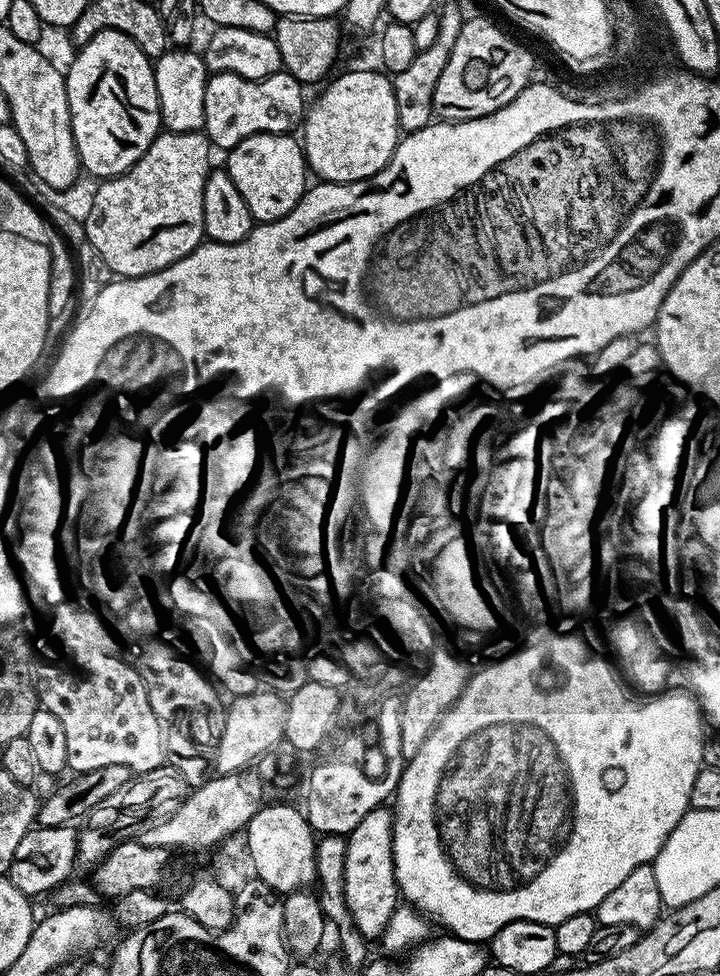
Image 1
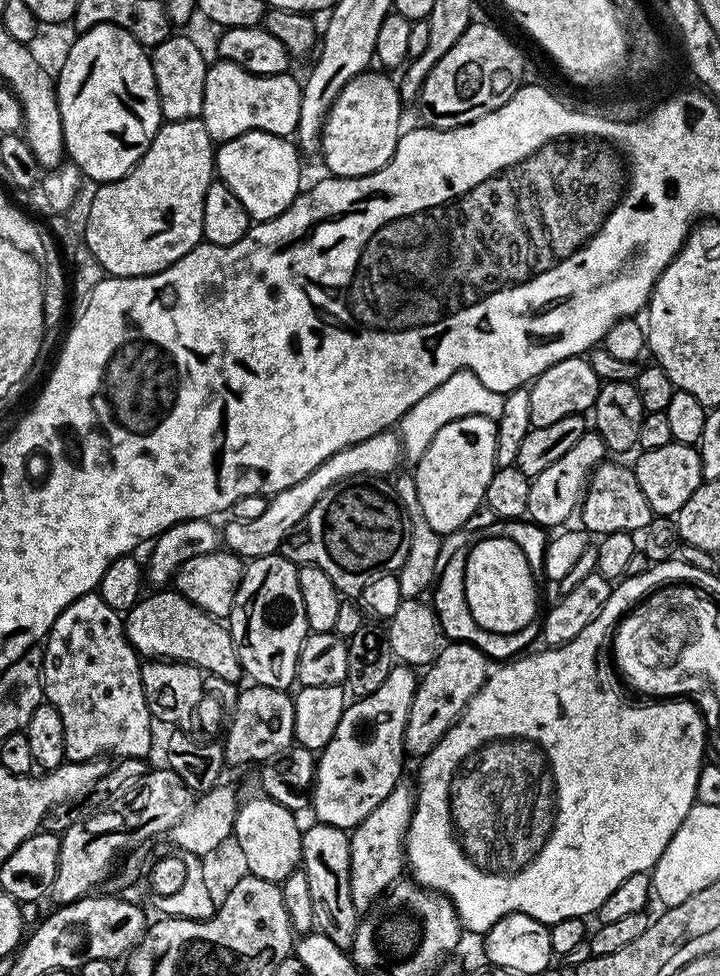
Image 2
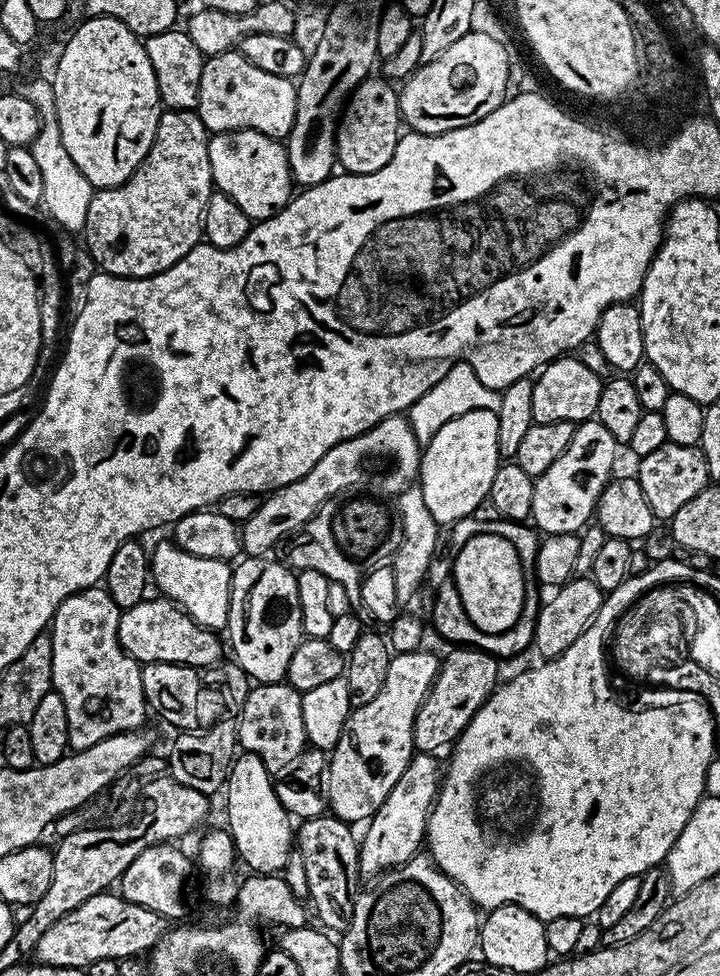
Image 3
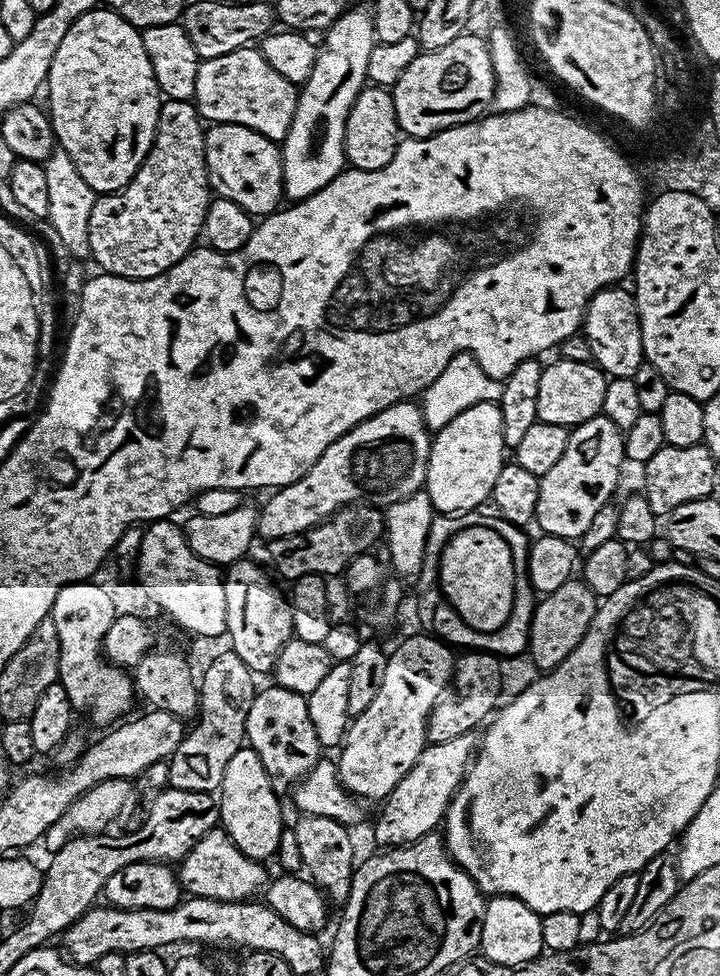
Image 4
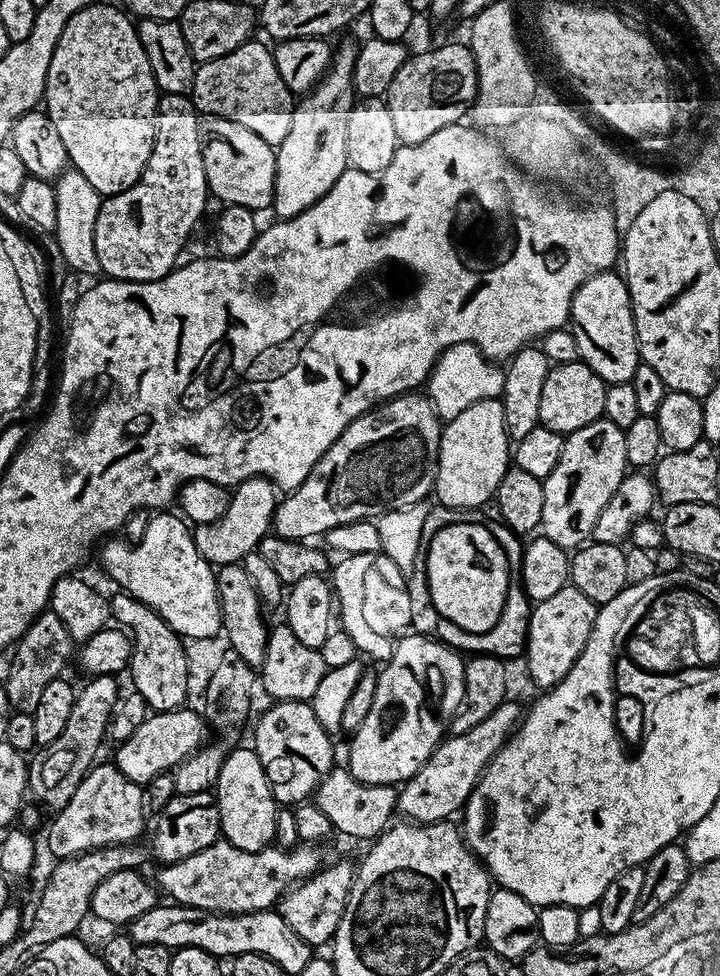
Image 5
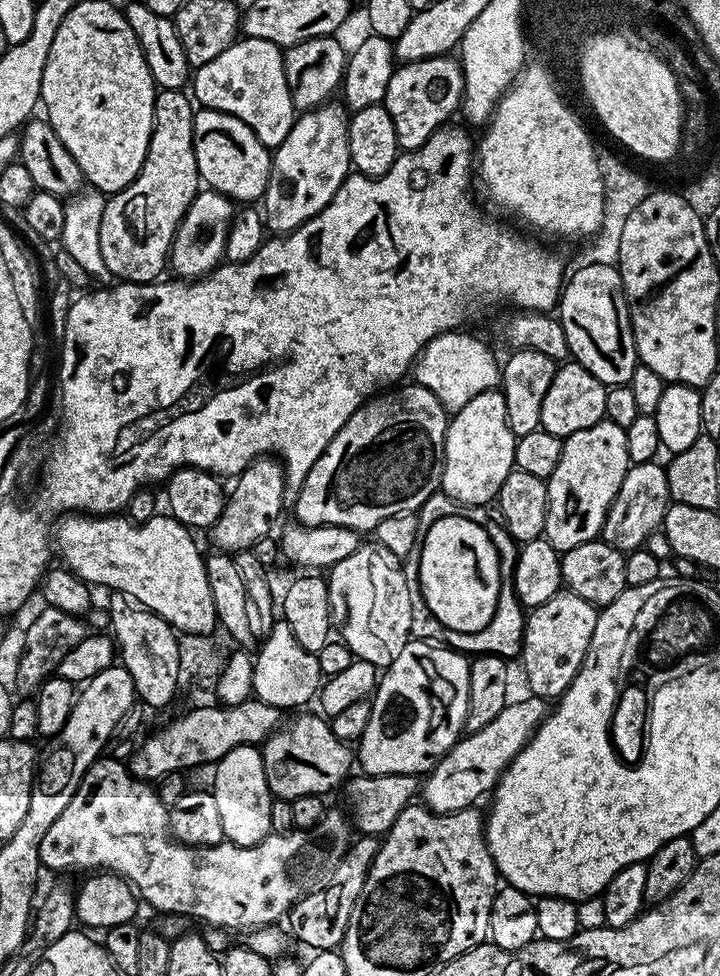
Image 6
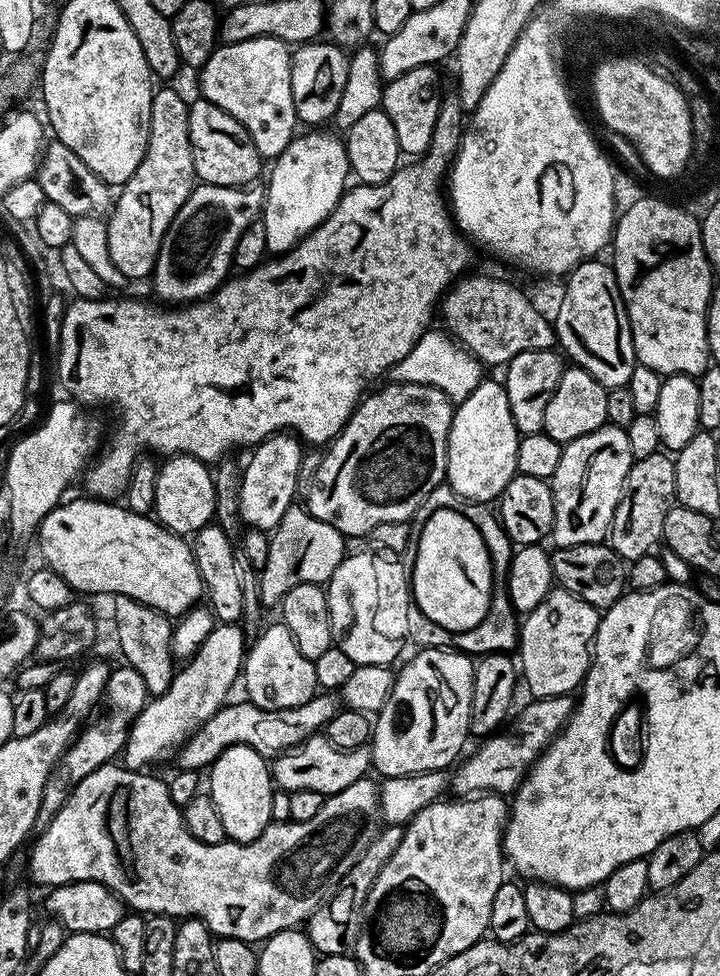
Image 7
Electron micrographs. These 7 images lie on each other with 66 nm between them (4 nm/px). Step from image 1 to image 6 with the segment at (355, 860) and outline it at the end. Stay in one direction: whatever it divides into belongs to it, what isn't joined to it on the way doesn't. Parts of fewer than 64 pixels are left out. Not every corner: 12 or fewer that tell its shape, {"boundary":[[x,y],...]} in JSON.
{"boundary":[[505,704],[423,777],[431,812],[487,797],[550,711]]}

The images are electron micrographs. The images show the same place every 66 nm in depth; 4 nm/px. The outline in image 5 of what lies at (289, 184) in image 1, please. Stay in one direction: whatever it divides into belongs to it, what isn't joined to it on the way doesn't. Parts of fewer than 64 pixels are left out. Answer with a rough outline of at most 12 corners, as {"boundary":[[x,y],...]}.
{"boundary":[[221,116],[200,126],[208,191],[271,209],[276,148]]}

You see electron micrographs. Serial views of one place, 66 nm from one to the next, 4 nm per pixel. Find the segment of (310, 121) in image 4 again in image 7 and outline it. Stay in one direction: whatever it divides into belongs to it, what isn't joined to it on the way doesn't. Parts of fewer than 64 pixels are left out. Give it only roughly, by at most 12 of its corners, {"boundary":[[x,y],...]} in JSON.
{"boundary":[[293,136],[275,157],[262,219],[288,252],[336,209],[344,140]]}

